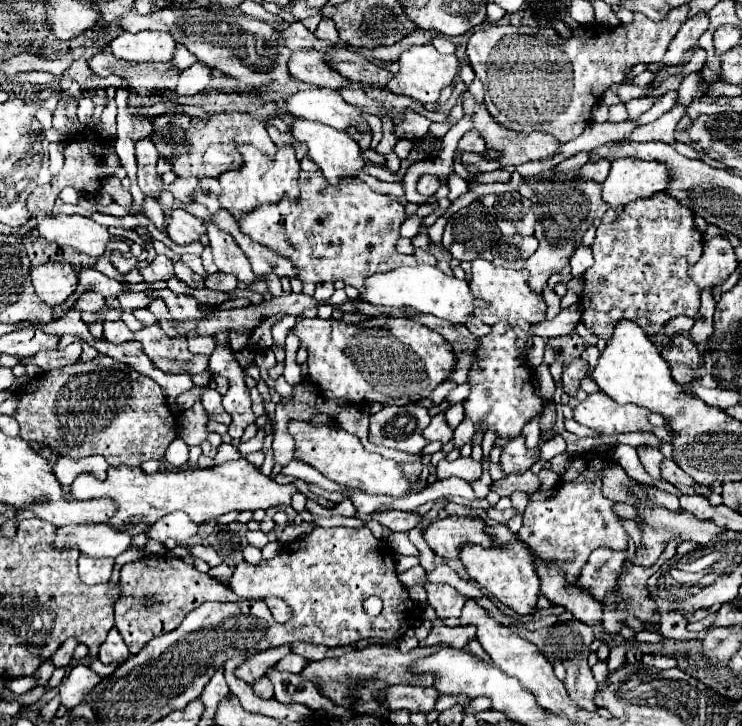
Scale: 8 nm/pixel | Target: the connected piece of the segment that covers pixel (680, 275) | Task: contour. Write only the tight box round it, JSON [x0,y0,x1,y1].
[580,192,702,340]

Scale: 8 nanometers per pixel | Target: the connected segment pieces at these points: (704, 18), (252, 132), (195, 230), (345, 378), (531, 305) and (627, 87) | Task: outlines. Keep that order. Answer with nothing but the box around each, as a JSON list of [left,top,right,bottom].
[[648,10,710,74],[152,112,276,178],[164,210,206,244],[292,316,456,404],[470,258,546,324],[618,84,644,104]]

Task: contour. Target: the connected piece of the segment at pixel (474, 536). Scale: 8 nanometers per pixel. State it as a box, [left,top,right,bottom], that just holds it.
[424,516,492,558]

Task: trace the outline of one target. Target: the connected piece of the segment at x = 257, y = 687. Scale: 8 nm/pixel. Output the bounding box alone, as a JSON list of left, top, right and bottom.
[252,674,274,700]

